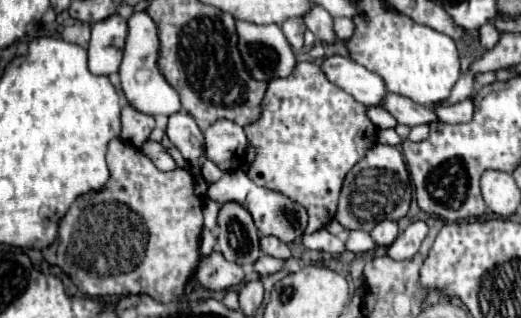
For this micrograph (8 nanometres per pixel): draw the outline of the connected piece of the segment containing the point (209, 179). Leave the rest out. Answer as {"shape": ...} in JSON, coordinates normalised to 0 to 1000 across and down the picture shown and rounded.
{"shape":[[[403,500],[392,506],[392,519],[388,519],[388,557],[395,563],[395,575],[411,575],[411,569],[418,569],[426,550],[430,550],[430,544],[426,544]]]}

